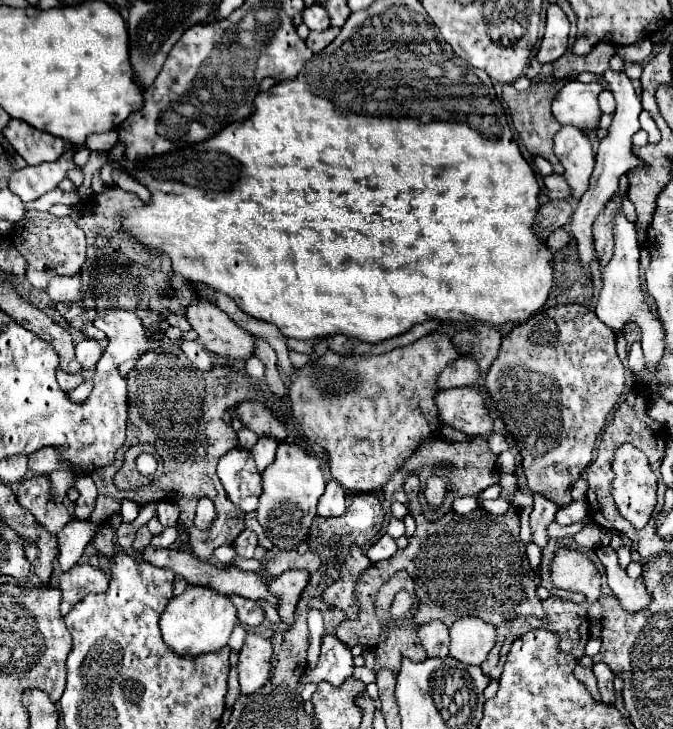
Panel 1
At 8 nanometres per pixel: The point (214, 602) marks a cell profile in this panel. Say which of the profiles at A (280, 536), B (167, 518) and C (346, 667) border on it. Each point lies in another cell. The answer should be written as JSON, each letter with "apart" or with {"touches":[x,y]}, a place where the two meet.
{"A":"apart","B":"apart","C":"apart"}

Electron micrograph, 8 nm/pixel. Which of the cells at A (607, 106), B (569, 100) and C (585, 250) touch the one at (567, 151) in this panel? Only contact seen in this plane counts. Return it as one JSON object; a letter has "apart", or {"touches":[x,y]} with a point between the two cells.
{"A":"apart","B":{"touches":[575,127]},"C":{"touches":[589,179]}}

